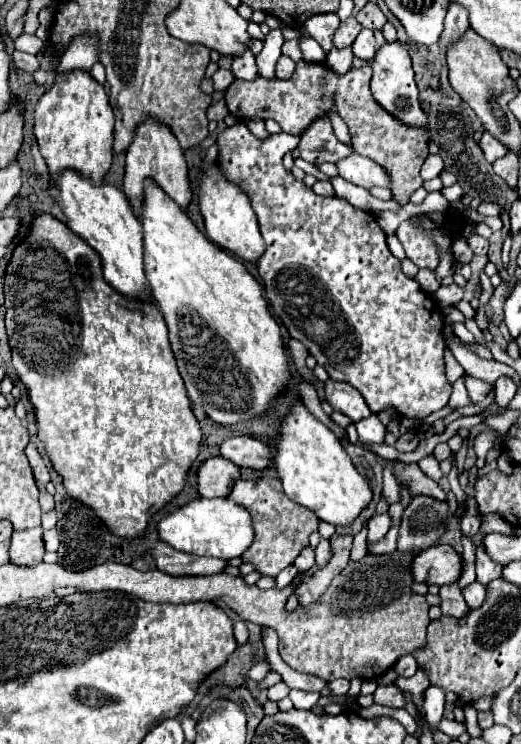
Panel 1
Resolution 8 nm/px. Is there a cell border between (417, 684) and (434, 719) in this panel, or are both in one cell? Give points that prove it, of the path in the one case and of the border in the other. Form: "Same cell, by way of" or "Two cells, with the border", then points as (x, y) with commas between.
Two cells, with the border (425, 719), (424, 709), (422, 706), (422, 696), (431, 685)

